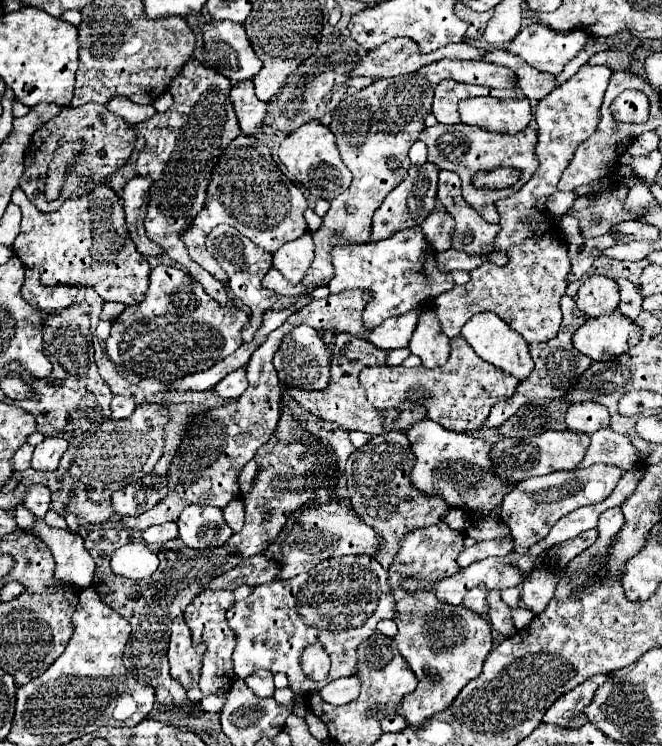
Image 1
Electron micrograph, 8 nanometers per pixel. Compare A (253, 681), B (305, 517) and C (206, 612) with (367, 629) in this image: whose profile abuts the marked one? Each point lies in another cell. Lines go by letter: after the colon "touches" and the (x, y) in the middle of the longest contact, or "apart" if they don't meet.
A: touches (259, 669)
B: touches (323, 561)
C: touches (235, 640)

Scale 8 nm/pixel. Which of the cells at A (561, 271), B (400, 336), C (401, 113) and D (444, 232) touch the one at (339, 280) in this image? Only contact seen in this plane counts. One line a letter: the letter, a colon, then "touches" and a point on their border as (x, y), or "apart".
A: touches (443, 293)
B: touches (397, 315)
C: touches (332, 263)
D: touches (427, 239)

